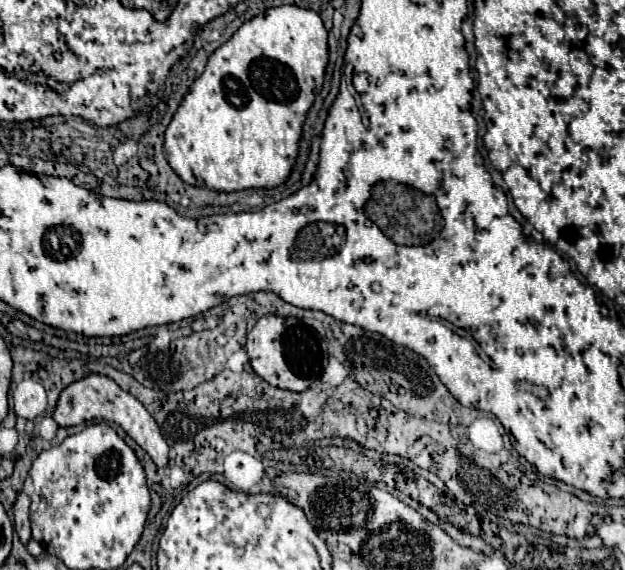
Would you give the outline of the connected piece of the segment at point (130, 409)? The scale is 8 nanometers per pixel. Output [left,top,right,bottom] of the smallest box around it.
[52,374,168,466]

